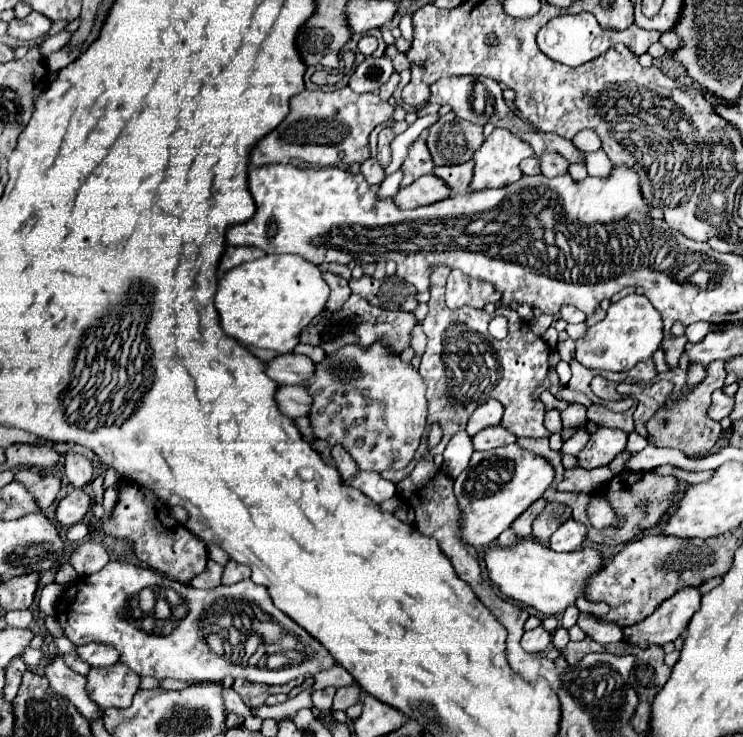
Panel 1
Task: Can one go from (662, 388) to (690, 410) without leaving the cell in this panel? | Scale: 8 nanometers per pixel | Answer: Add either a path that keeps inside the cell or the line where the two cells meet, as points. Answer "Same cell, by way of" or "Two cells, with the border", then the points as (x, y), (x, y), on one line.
Two cells, with the border (650, 439), (651, 435), (648, 434), (646, 422), (649, 419), (651, 419), (651, 417), (654, 415), (654, 412), (656, 412), (658, 408), (666, 406)

